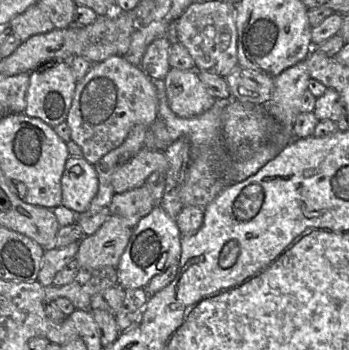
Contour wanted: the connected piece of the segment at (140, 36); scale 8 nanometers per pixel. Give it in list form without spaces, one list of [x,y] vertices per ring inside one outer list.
[[[153,21],[138,26],[131,35],[130,46],[125,58],[141,67],[141,61],[148,46],[157,38],[169,37],[175,40],[175,21]]]

